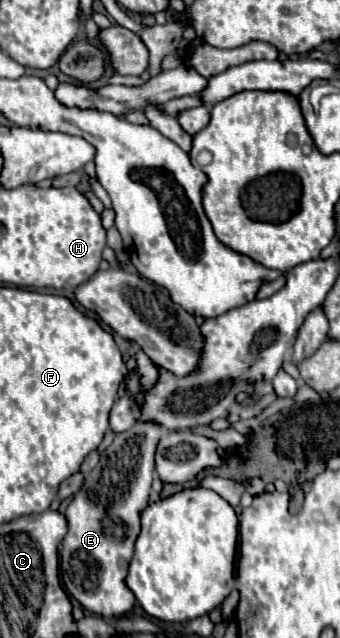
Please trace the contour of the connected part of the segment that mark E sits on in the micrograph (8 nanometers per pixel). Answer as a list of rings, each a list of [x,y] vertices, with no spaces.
[[[136,422],[126,432],[120,432],[114,442],[100,454],[98,466],[84,476],[82,488],[72,496],[66,508],[68,534],[62,540],[60,574],[66,590],[92,614],[104,618],[118,618],[134,608],[136,596],[126,586],[128,564],[134,554],[134,542],[140,534],[140,514],[148,506],[148,494],[154,478],[154,452],[160,440],[162,428],[154,422]]]

